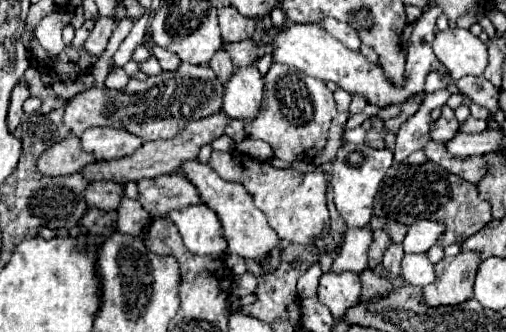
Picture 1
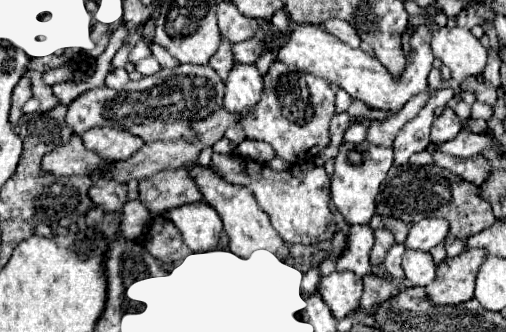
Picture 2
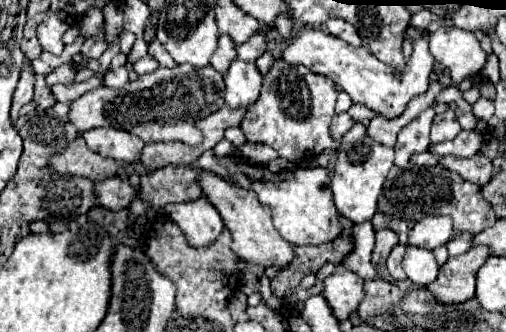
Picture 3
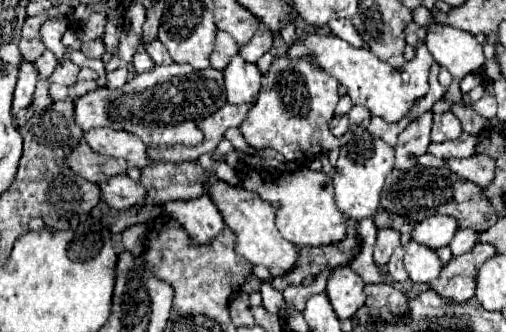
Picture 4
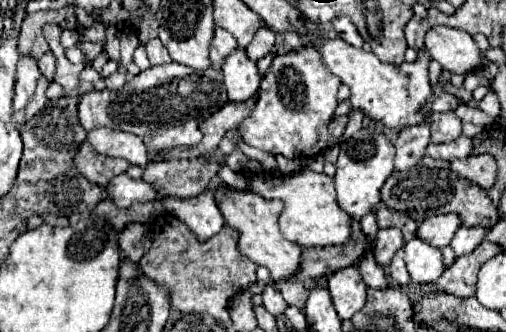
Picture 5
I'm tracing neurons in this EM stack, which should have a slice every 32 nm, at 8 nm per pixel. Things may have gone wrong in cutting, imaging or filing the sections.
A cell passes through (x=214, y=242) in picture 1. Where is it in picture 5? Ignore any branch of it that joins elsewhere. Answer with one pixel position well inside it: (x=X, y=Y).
(x=202, y=215)

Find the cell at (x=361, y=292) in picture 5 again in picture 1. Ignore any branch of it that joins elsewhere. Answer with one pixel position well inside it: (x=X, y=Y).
(x=339, y=292)

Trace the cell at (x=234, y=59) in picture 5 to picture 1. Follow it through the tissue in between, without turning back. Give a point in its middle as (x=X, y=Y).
(x=243, y=95)

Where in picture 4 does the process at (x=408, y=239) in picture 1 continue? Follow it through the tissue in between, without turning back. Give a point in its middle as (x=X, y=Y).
(x=437, y=232)

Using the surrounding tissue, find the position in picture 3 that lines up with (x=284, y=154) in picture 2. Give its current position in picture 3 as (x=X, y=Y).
(x=284, y=154)

